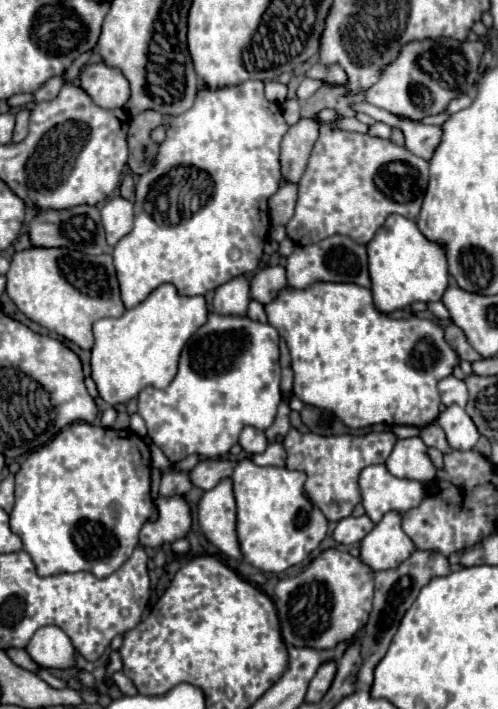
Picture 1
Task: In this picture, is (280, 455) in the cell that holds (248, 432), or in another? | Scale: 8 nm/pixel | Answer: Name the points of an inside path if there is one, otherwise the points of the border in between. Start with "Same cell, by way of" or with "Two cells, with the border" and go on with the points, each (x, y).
Two cells, with the border (244, 455), (261, 454), (262, 452), (264, 452), (264, 450), (266, 450), (269, 443)

